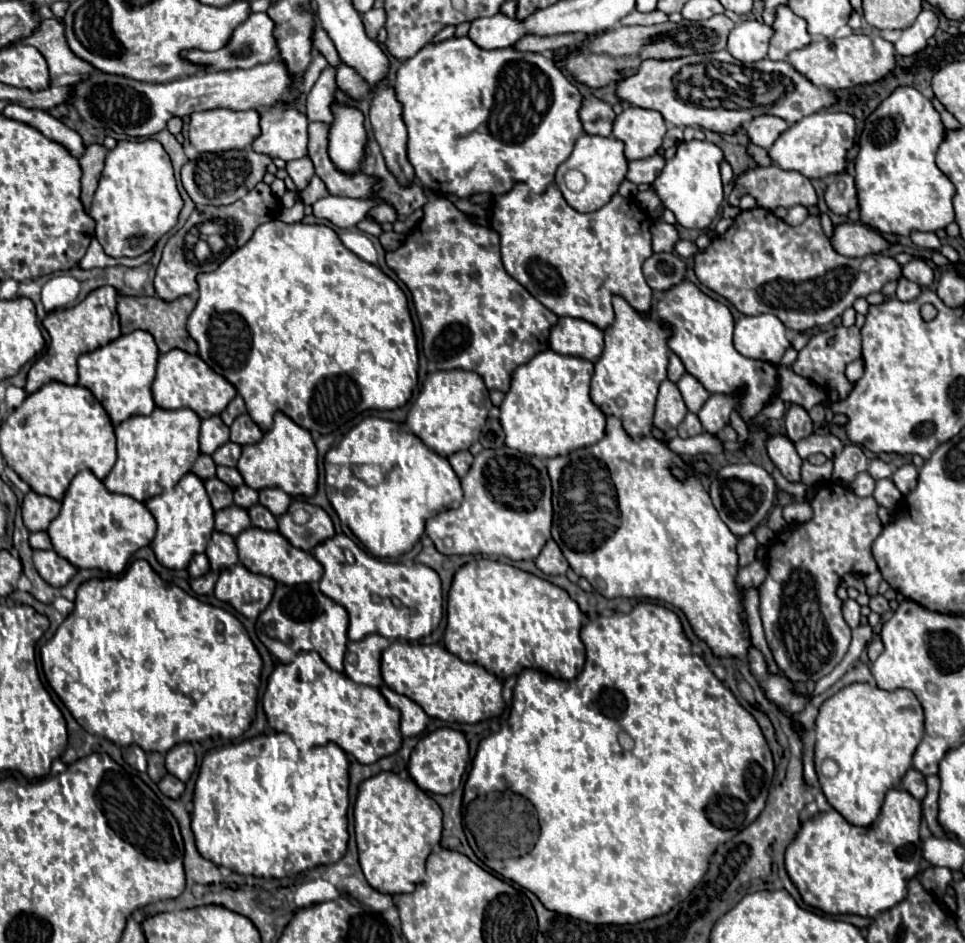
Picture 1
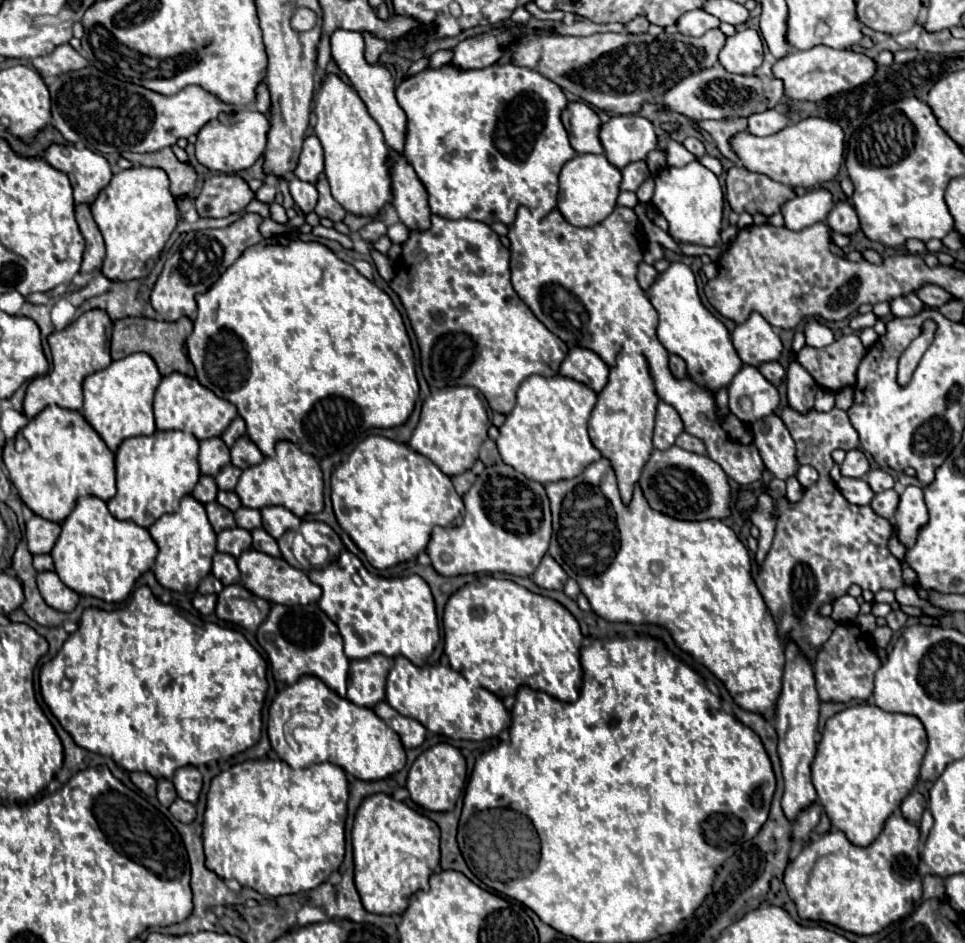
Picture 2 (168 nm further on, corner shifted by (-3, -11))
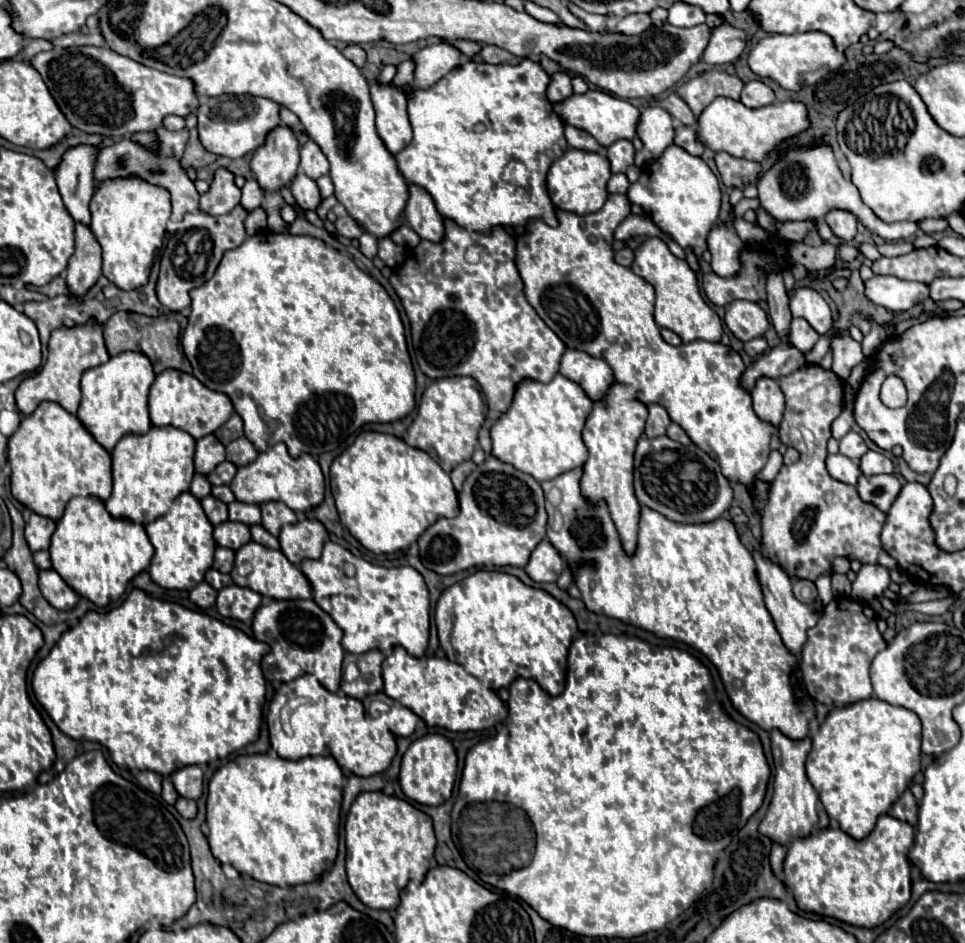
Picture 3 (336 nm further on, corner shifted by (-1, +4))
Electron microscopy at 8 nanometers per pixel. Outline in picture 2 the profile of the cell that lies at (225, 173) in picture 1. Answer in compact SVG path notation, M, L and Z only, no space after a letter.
M221 174L205 180L195 206L203 218L225 218L243 210L253 198L255 194L249 190L243 178L237 174Z

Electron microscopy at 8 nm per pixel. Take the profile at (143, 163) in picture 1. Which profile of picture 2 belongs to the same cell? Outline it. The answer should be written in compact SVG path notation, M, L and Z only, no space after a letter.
M135 166L129 170L121 170L113 174L111 182L97 194L95 202L91 204L93 218L103 234L107 256L103 262L103 276L109 280L135 280L135 278L147 278L149 272L153 270L161 250L165 248L165 242L169 240L171 232L177 226L177 204L175 198L169 190L169 178L161 168L145 168L145 166Z

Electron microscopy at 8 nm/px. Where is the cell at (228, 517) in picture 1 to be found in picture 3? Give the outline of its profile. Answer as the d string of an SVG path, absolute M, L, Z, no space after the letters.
M225 521L225 523L219 523L215 527L215 533L213 533L217 545L223 545L223 547L229 547L233 551L237 551L241 545L245 545L247 541L251 541L251 533L249 533L249 527L245 523L239 523L239 521Z

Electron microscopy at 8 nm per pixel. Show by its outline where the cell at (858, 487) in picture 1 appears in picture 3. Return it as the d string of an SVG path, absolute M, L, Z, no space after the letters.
M841 453L827 457L827 471L833 479L847 483L847 485L857 485L859 477L861 477L859 465L855 461L851 461L849 457L843 457Z

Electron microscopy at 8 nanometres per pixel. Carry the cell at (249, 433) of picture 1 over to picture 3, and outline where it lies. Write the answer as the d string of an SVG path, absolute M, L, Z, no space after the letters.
M239 437L227 445L227 461L239 465L247 465L257 457L257 449L247 437Z

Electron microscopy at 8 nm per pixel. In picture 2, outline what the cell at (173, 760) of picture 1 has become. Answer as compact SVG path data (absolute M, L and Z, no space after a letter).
M185 766L185 768L179 768L175 772L173 784L175 784L177 796L181 800L195 804L199 800L201 788L203 788L203 778L201 778L201 772L195 766Z

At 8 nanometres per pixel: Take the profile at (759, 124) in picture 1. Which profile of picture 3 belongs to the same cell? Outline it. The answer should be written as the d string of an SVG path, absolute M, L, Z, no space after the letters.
M749 81L741 93L741 103L751 109L759 109L775 103L775 93L761 81Z

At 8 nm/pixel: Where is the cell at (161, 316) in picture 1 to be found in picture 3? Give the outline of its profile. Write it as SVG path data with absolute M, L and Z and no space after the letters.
M117 311L105 321L105 345L109 355L117 355L127 349L145 353L151 359L155 373L161 373L165 369L179 369L191 373L191 363L187 361L181 349L181 333L185 327L187 327L187 317L175 311L167 311L159 317L147 317L131 311Z

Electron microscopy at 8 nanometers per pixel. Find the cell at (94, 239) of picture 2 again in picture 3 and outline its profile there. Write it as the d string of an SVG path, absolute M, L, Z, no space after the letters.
M75 225L75 253L67 267L67 285L73 295L83 295L101 275L101 245L95 233L83 225Z

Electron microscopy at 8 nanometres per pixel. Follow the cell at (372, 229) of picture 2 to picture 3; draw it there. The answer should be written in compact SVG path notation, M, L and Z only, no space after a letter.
M351 215L339 217L339 219L335 221L335 227L337 227L337 231L339 231L343 237L347 237L347 239L357 239L357 237L361 237L361 233L365 233L365 229L363 229Z

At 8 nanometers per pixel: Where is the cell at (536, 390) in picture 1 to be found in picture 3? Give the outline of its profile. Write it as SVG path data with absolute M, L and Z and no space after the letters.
M557 373L549 383L523 379L515 389L511 407L491 427L493 451L505 463L515 465L523 473L531 473L537 481L555 479L567 469L575 469L587 461L587 447L581 439L585 419L593 401L575 381Z

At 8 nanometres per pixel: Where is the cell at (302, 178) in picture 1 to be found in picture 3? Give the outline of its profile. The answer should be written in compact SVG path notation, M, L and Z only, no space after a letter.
M299 171L295 175L295 179L291 181L291 193L293 193L295 201L299 203L299 207L303 207L303 209L315 209L321 201L317 183L313 179L309 179L303 171Z

